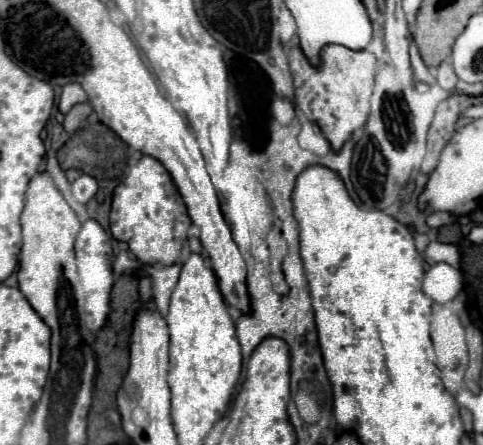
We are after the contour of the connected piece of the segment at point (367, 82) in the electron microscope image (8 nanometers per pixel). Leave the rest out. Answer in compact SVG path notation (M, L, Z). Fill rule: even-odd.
M295 44L289 54L289 66L291 66L291 76L293 76L293 84L295 84L295 106L297 110L301 110L311 122L317 122L317 126L321 128L323 136L329 140L333 150L339 150L345 140L352 139L357 144L357 138L361 136L361 132L365 130L367 120L369 120L369 98L373 92L373 82L375 82L375 72L377 72L377 62L375 56L367 50L351 50L339 44L327 44L323 46L323 50L319 52L319 66L313 66L309 62L309 58L303 54L301 46Z

